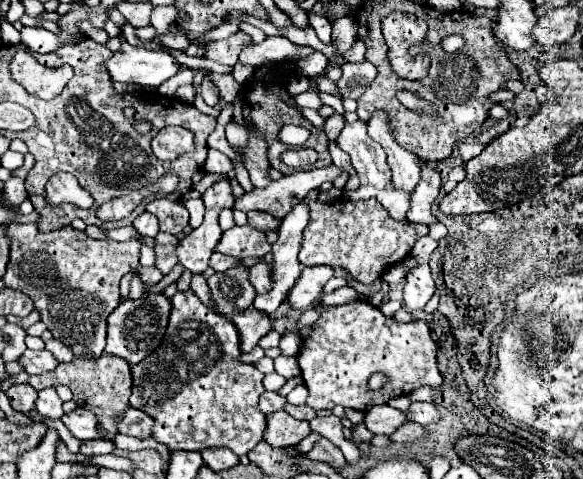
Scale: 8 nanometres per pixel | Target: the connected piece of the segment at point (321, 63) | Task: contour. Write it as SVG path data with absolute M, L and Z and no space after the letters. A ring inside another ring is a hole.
M312 52L310 56L306 56L298 62L298 70L308 78L322 74L326 70L326 66L328 66L328 60L322 52Z

